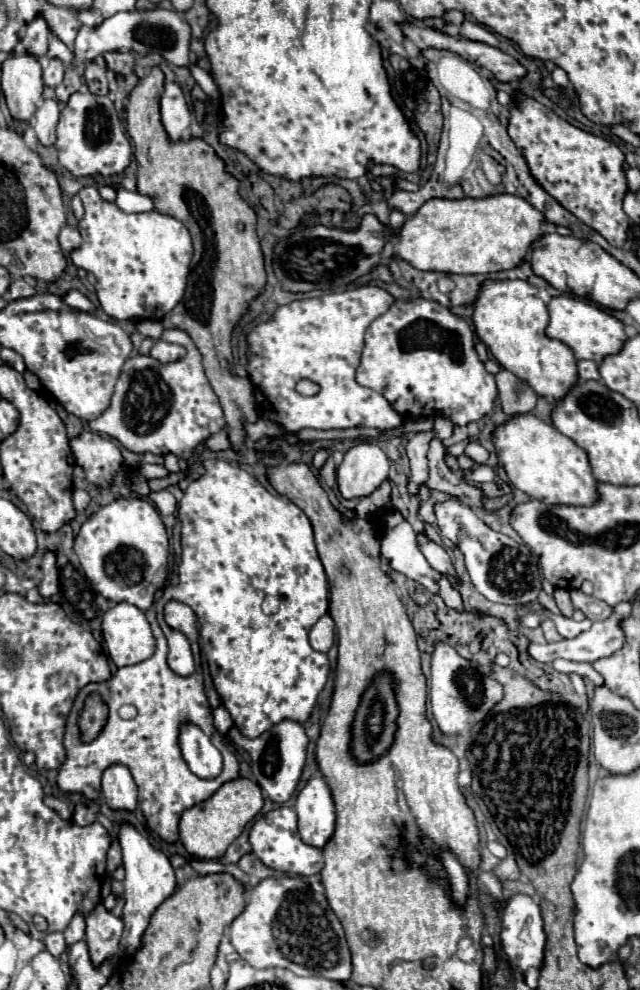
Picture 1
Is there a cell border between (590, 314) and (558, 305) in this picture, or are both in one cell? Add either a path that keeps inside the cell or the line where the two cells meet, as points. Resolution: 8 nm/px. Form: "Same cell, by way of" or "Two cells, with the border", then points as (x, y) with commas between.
Same cell, by way of (566, 319)

